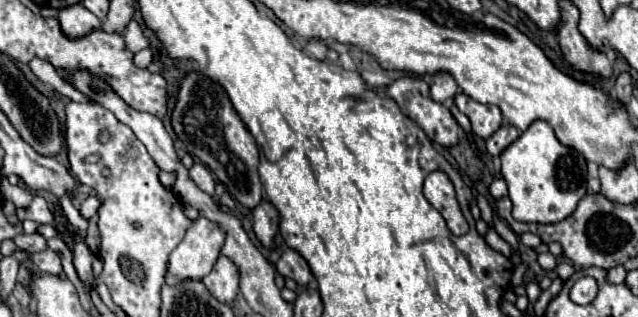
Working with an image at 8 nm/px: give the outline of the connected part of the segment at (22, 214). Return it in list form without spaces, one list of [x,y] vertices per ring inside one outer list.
[[[36,195],[33,199],[33,204],[25,210],[24,208],[16,209],[16,216],[19,216],[19,220],[25,220],[25,218],[31,218],[35,222],[45,222],[45,206],[48,206],[45,199]]]

